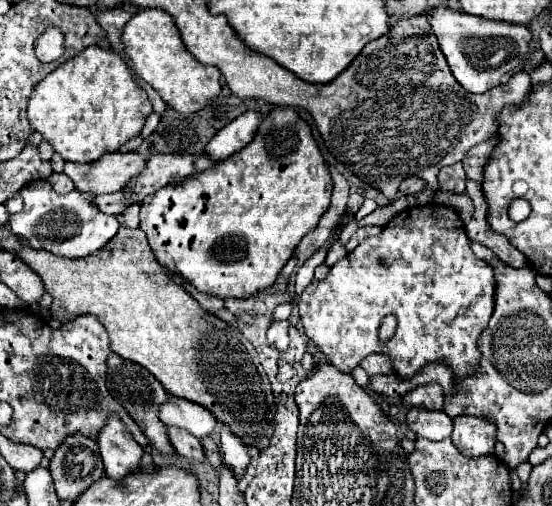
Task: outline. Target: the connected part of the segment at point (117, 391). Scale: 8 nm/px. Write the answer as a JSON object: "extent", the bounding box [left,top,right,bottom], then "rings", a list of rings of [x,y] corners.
{"extent":[106,354,174,456],"rings":[[[110,354],[108,358],[108,376],[106,376],[106,384],[110,394],[114,396],[114,400],[118,404],[122,404],[126,408],[126,412],[132,416],[132,420],[140,426],[140,430],[148,436],[150,444],[162,454],[162,456],[174,456],[174,446],[168,438],[168,430],[166,426],[160,422],[160,406],[168,400],[168,392],[164,390],[164,386],[140,364],[130,362],[118,354]]]}

